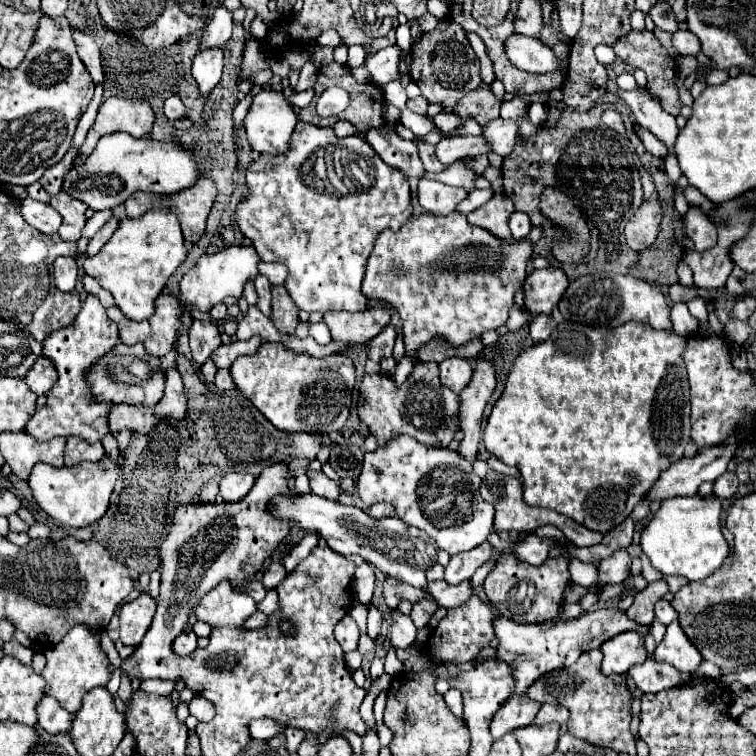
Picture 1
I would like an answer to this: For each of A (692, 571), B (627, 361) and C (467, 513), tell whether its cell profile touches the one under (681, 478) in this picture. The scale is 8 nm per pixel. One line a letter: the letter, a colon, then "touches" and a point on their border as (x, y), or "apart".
A: touches (679, 495)
B: touches (660, 473)
C: apart

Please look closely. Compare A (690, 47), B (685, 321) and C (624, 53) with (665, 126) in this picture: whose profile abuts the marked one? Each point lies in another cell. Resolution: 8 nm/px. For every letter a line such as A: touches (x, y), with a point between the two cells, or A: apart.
A: apart
B: apart
C: touches (666, 111)

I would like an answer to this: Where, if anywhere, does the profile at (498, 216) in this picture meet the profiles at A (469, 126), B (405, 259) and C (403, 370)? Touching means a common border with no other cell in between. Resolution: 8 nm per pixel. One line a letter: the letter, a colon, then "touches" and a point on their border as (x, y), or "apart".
A: apart
B: touches (486, 229)
C: apart

